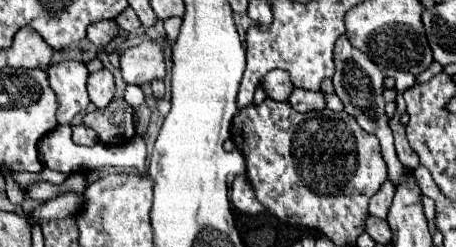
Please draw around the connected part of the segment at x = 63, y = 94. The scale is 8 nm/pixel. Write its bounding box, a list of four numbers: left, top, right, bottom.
[47,61,89,125]

